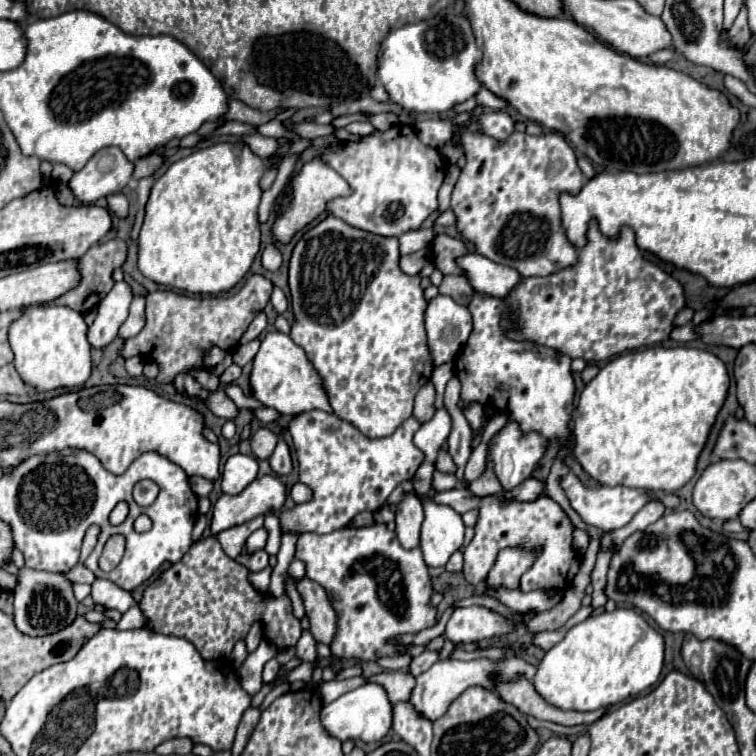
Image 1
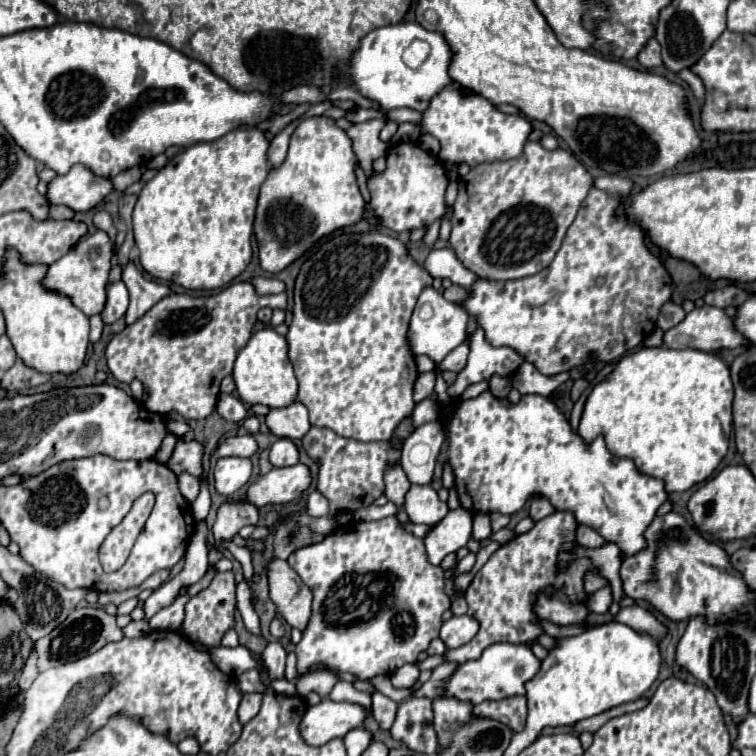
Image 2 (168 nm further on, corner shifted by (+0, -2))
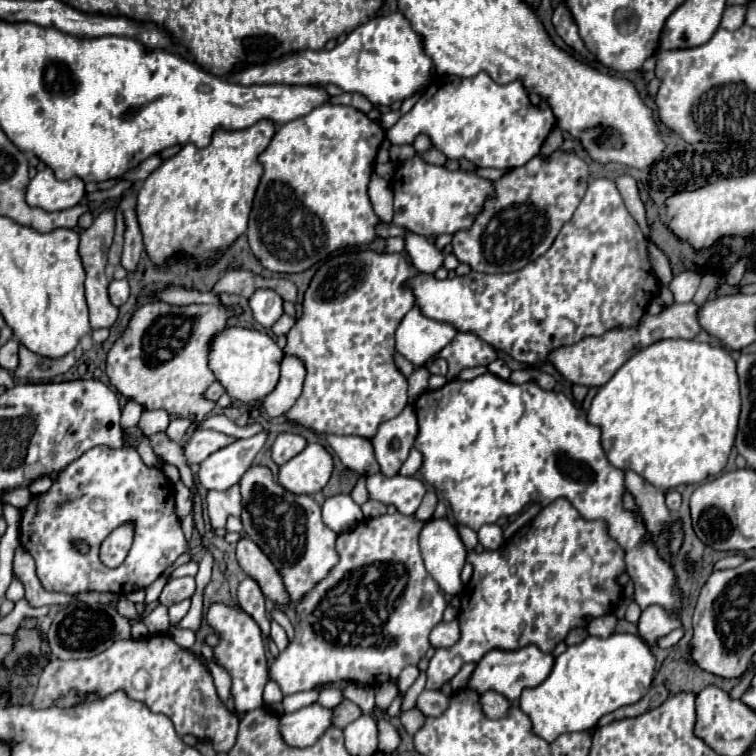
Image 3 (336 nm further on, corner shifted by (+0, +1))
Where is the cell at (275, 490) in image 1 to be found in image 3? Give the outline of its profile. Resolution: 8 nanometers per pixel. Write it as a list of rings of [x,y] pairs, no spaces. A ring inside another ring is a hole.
[[[309,443],[299,455],[281,465],[279,483],[291,493],[317,493],[333,473],[333,457],[321,443]]]

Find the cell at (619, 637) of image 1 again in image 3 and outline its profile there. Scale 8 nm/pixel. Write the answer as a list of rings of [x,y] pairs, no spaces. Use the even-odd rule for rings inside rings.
[[[615,633],[607,639],[589,635],[583,643],[567,647],[567,651],[555,659],[551,675],[541,685],[533,689],[525,689],[521,693],[519,709],[525,715],[529,715],[535,735],[545,739],[547,743],[553,743],[561,733],[595,729],[599,717],[613,713],[619,707],[637,703],[649,689],[653,681],[653,673],[655,673],[655,657],[651,655],[649,647],[639,637],[629,635],[629,633]]]

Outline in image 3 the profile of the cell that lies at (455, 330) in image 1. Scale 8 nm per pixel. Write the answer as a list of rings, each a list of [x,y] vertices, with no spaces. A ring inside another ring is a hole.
[[[413,307],[395,331],[395,349],[413,363],[415,369],[427,365],[427,361],[437,355],[453,337],[457,329],[449,323],[439,323],[419,315],[419,309]]]

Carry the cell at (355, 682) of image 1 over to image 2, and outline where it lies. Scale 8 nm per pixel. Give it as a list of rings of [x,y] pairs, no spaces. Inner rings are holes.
[[[407,664],[407,666],[397,670],[397,680],[393,678],[393,686],[395,688],[407,688],[407,686],[417,682],[417,676],[419,676],[419,670],[413,664]]]

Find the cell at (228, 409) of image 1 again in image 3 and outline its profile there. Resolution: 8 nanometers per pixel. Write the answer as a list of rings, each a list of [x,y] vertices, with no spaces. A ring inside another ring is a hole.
[[[285,355],[281,361],[281,377],[277,387],[269,393],[269,397],[263,399],[263,407],[267,409],[269,417],[285,415],[293,407],[293,403],[299,399],[303,391],[303,379],[305,379],[303,361],[293,355]]]

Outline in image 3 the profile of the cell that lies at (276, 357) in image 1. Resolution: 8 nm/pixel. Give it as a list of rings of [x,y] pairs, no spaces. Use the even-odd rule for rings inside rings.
[[[229,325],[213,335],[209,345],[207,365],[233,401],[251,403],[257,399],[265,399],[275,389],[279,381],[281,359],[283,359],[283,351],[269,335],[255,329]]]

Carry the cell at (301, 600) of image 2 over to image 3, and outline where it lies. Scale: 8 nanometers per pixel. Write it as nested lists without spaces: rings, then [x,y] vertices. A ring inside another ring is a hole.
[[[241,537],[235,555],[241,569],[259,583],[265,597],[269,597],[277,605],[289,601],[287,591],[283,591],[283,581],[279,579],[279,571],[275,571],[273,563],[263,555],[263,551],[251,539]]]

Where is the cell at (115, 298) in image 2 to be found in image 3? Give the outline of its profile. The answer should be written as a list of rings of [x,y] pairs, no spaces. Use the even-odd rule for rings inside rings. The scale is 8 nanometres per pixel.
[[[115,279],[109,285],[109,297],[111,297],[111,303],[121,307],[127,301],[127,297],[129,297],[129,283],[127,283],[127,279],[121,279],[121,281]]]

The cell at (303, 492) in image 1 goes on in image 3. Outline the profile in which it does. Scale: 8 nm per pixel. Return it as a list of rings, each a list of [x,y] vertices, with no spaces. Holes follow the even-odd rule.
[[[335,495],[323,503],[323,523],[337,535],[349,533],[359,521],[363,521],[363,513],[351,495]]]

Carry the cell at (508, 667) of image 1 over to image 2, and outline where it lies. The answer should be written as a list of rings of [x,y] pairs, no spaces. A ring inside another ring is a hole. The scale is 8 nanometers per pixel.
[[[491,644],[481,658],[459,664],[457,670],[441,680],[441,698],[469,700],[481,704],[485,700],[503,700],[507,696],[525,696],[525,682],[539,670],[539,658],[523,644]]]

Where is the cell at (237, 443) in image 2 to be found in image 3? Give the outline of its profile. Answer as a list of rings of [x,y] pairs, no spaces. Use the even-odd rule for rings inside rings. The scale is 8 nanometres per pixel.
[[[195,431],[191,435],[191,439],[185,443],[183,447],[183,455],[187,459],[187,465],[197,465],[201,463],[207,455],[215,453],[217,449],[225,447],[227,443],[233,443],[235,439],[225,435],[225,433],[217,433],[217,431]]]

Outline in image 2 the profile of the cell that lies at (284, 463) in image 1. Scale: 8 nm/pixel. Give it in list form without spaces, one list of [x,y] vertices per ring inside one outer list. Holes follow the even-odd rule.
[[[279,438],[273,446],[271,446],[271,454],[269,454],[269,460],[273,466],[281,468],[281,466],[293,466],[299,462],[299,452],[297,452],[297,446],[287,440],[287,438]]]

